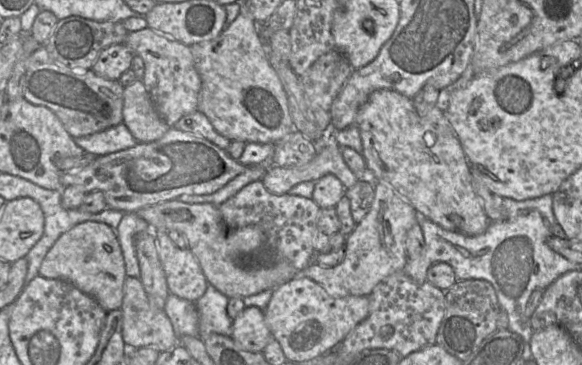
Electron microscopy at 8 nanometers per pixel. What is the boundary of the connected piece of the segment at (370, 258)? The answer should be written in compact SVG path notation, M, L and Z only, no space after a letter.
M375 181L374 189L370 211L346 237L343 261L334 267L323 267L313 261L299 272L299 276L318 283L331 297L368 296L383 278L404 271L408 260L406 235L418 223L418 212L386 183Z

